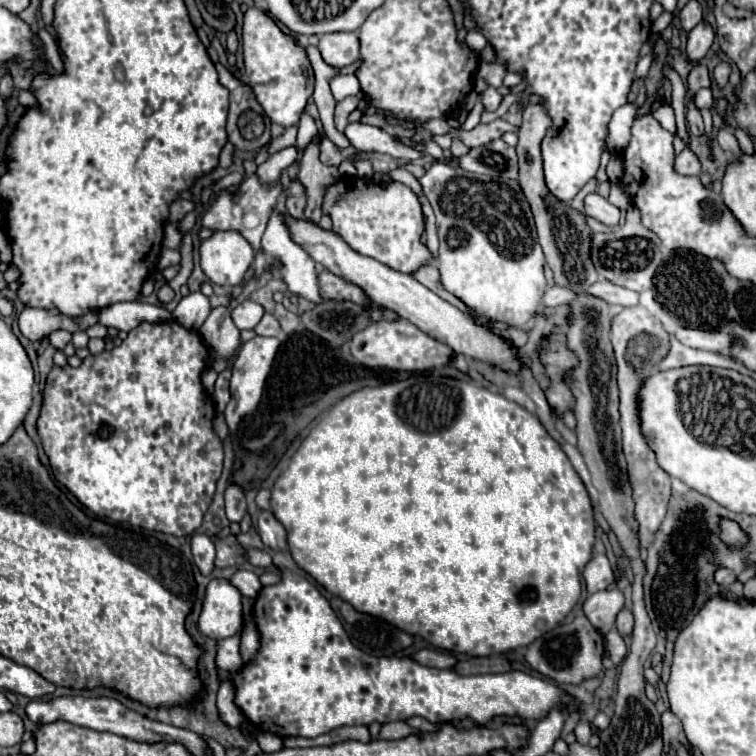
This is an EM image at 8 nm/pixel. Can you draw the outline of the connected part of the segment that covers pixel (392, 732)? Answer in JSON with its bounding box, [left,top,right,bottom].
[380,722,414,740]

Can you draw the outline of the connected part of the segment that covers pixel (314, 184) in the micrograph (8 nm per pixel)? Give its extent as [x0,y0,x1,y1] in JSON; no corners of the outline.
[300,144,338,224]

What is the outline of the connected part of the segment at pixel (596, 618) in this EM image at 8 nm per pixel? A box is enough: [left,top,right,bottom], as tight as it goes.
[584,590,624,634]

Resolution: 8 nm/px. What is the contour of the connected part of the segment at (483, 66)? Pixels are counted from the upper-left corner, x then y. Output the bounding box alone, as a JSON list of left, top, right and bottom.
[476,62,508,88]

